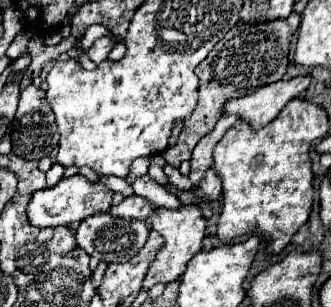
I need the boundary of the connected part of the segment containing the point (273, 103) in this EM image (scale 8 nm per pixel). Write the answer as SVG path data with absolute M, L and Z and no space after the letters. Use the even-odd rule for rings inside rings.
M308 76L284 78L274 84L266 84L264 88L246 94L242 98L230 100L224 104L224 114L234 114L250 128L258 130L272 122L278 112L296 96L300 96L310 84Z

